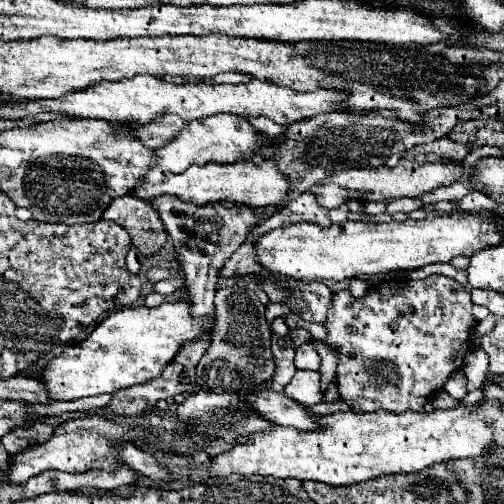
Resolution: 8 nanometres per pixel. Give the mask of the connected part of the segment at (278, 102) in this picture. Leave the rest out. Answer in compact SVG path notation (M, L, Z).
M138 74L138 78L126 78L122 82L102 82L94 84L88 90L66 94L64 98L58 98L58 112L74 116L74 118L98 118L106 122L126 122L136 120L140 124L150 122L162 114L178 114L186 122L200 120L212 114L230 112L238 116L266 116L274 120L276 124L290 126L302 118L310 118L316 114L326 112L340 112L344 108L346 94L336 90L314 90L314 92L296 92L290 88L276 86L272 82L260 82L252 80L250 84L170 84L162 78Z

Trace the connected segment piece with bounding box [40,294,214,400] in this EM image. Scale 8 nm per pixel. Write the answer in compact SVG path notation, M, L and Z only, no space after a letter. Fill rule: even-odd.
M184 294L180 302L165 302L156 308L122 308L102 320L98 328L82 340L82 344L68 346L58 358L54 358L40 380L46 384L52 400L78 400L84 396L112 394L116 390L154 380L162 374L166 364L174 360L182 344L198 340L212 328L212 316L196 318L190 314L188 294Z

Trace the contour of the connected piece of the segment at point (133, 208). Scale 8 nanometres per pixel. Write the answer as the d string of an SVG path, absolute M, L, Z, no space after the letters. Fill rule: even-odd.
M130 194L114 198L102 218L118 222L130 234L132 246L136 246L142 256L156 256L168 242L164 224L152 204Z

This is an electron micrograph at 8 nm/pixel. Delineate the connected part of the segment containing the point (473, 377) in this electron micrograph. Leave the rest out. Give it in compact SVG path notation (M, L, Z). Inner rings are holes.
M481 347L469 351L464 358L462 370L468 378L468 390L480 388L488 374L488 354Z

